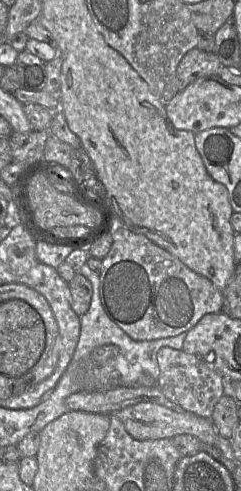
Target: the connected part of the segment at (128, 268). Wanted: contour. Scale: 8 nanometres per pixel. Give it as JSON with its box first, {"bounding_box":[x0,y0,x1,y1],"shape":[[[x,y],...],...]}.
{"bounding_box":[99,227,223,341],"shape":[[[117,227],[112,232],[113,244],[102,260],[99,274],[99,294],[101,304],[107,316],[131,339],[135,341],[152,341],[175,337],[188,332],[206,314],[219,313],[223,306],[223,292],[209,279],[201,276],[178,258],[162,249],[145,235]]]}

